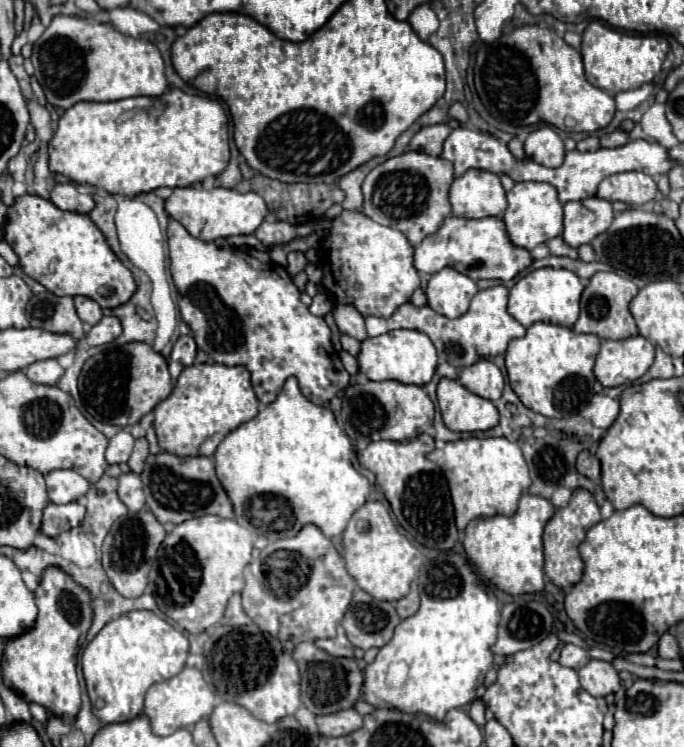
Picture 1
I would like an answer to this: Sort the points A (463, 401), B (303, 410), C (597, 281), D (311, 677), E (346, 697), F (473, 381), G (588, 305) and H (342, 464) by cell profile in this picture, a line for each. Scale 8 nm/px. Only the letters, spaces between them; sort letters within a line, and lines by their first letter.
A
B H
C G
D E
F

